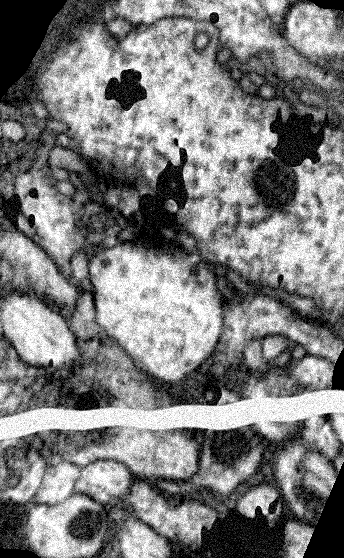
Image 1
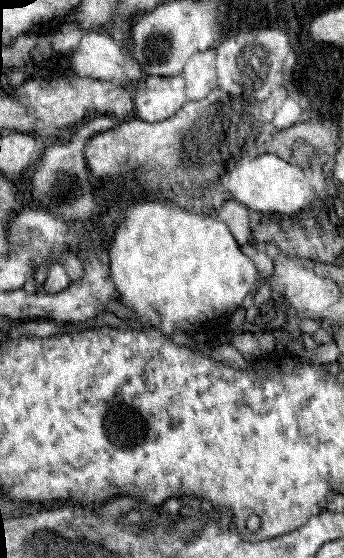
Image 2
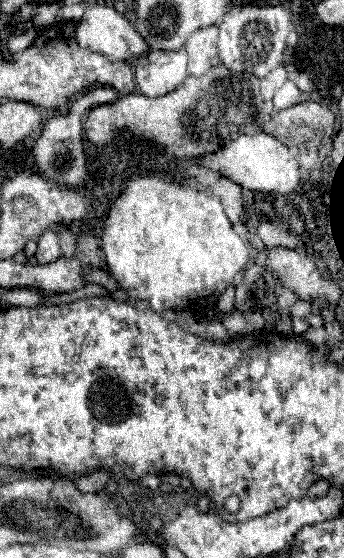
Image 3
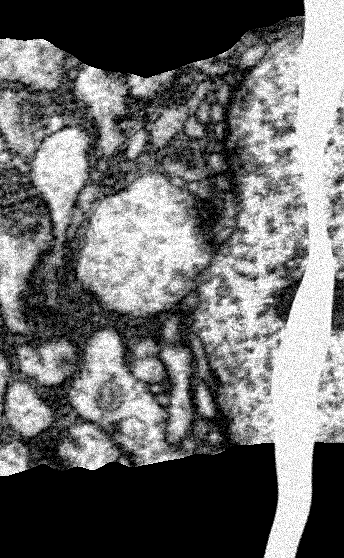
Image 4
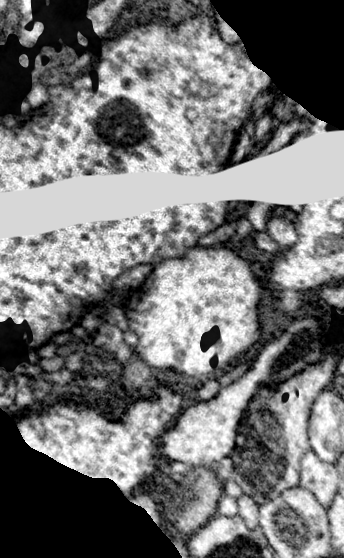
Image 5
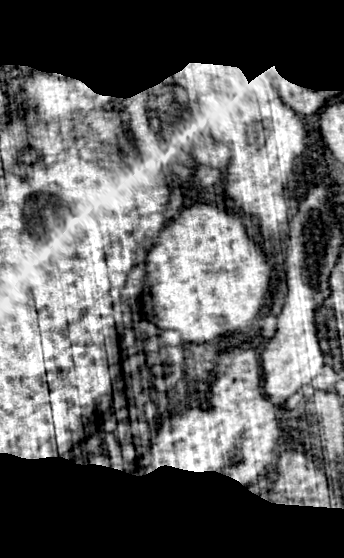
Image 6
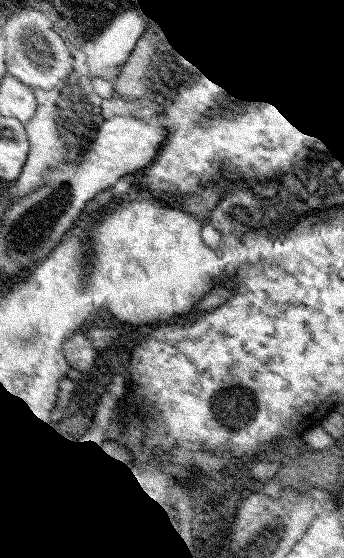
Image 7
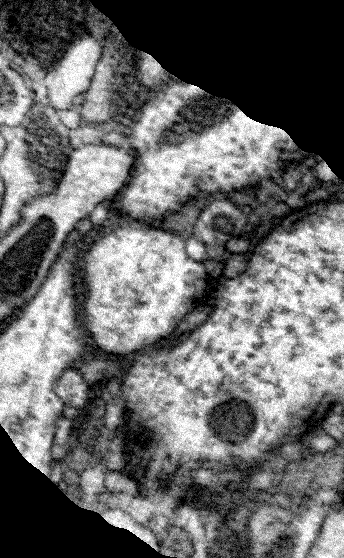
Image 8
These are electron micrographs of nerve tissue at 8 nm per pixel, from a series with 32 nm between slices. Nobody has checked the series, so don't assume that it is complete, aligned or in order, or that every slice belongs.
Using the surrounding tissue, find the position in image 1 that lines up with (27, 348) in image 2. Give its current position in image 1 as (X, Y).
(329, 295)

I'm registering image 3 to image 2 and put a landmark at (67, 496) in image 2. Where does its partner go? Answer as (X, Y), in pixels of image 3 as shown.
(48, 466)

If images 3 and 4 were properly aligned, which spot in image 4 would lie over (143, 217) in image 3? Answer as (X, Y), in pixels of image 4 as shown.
(112, 277)

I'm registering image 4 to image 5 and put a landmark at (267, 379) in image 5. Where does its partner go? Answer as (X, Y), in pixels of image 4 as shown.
(46, 250)

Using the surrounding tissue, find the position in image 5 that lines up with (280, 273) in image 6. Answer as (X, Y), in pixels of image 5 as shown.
(252, 350)

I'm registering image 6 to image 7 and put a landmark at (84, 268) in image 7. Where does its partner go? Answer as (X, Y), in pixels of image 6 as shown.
(250, 234)

